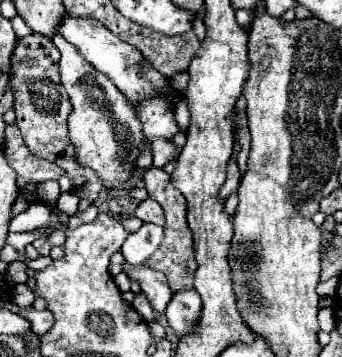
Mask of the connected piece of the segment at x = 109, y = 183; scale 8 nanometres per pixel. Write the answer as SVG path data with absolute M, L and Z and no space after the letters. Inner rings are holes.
M54 37L54 45L58 47L62 59L60 59L60 71L62 71L62 85L66 89L66 93L70 95L72 101L72 113L68 117L68 127L70 127L70 141L74 145L76 151L76 161L82 167L90 167L96 171L98 179L102 181L102 185L106 189L122 189L124 183L138 171L136 169L136 159L142 153L142 143L146 141L144 133L142 133L142 123L138 121L138 115L134 111L134 107L130 107L128 99L118 91L118 87L106 79L106 75L102 75L100 71L96 71L68 41L64 41L62 37Z

